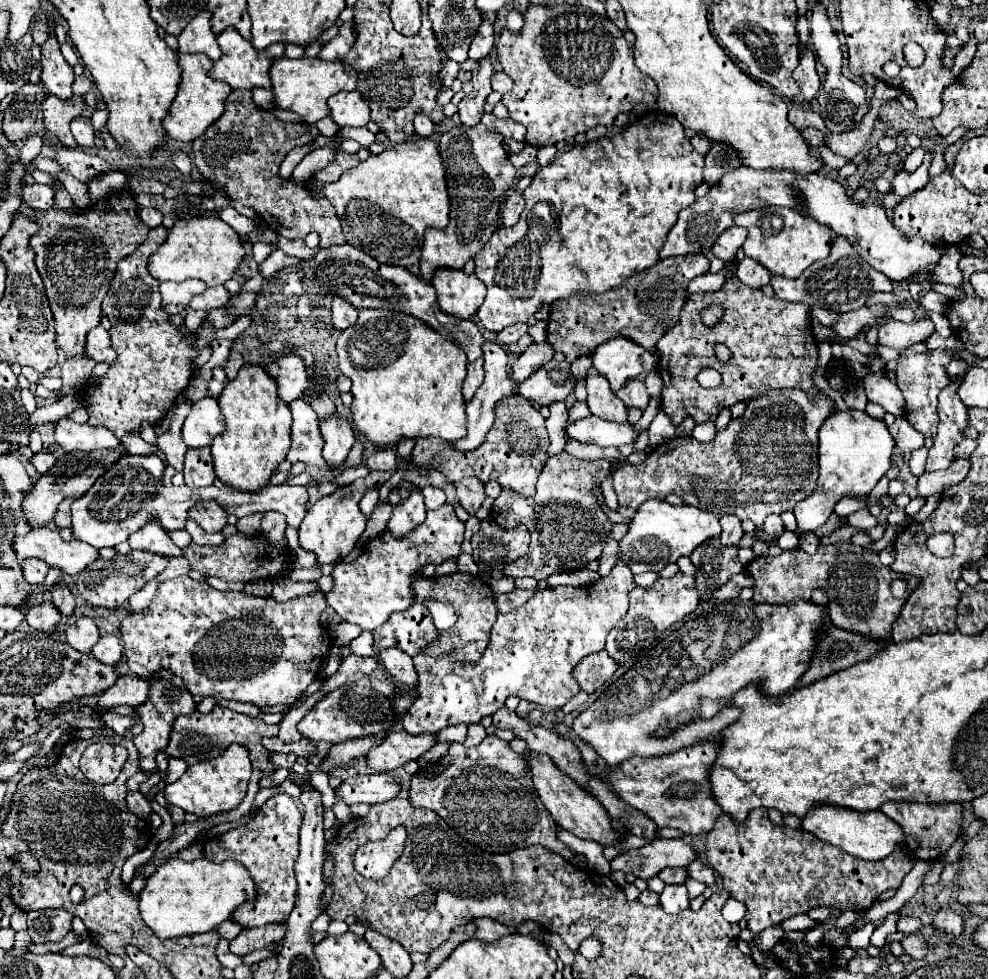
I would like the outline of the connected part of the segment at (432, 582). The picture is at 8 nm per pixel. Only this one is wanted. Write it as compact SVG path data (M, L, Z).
M455 572L451 576L423 578L423 576L415 574L415 578L411 582L411 592L413 592L415 602L419 602L419 604L423 604L423 600L447 602L453 606L453 610L457 614L457 622L447 630L439 630L439 638L429 642L423 648L423 654L429 654L433 658L441 658L447 654L449 658L453 658L457 662L477 662L483 656L483 652L487 650L487 644L489 644L489 630L497 618L497 608L495 608L491 588L479 576Z

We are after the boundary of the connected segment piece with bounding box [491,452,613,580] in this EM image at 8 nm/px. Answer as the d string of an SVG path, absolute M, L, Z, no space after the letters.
M561 452L551 456L543 466L537 482L537 494L533 498L523 498L519 492L503 488L501 496L493 504L491 516L499 526L511 528L523 522L531 532L531 554L527 560L519 560L507 566L505 576L533 576L543 580L553 572L581 568L587 562L599 558L613 522L609 522L609 518L597 506L593 486L601 484L601 480L609 474L609 466L609 460L579 460L567 452Z

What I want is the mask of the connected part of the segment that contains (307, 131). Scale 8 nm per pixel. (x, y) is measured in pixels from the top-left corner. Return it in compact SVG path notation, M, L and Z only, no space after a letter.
M239 90L237 98L229 96L223 116L215 120L203 136L193 140L193 162L207 182L225 186L227 194L233 200L239 200L243 206L255 208L255 212L263 216L263 222L279 236L305 238L311 230L315 230L321 238L319 246L327 248L345 242L339 218L335 216L329 200L323 196L319 200L313 200L311 192L301 184L293 184L291 194L289 184L283 184L277 176L285 154L295 146L313 142L317 136L319 132L313 124L283 122L259 110L251 100L249 90Z

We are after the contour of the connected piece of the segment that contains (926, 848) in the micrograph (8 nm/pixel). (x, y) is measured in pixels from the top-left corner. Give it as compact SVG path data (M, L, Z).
M885 802L879 808L885 816L897 822L905 834L905 848L919 860L937 860L941 858L961 832L961 804L919 804L919 802Z

